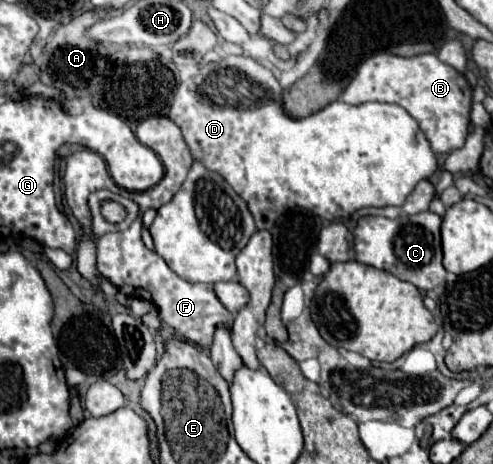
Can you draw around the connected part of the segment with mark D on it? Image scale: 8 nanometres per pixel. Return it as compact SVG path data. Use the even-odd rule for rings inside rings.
M231 55L231 57L227 57L219 63L209 63L195 77L183 81L177 87L177 93L173 97L173 103L171 103L171 109L169 109L169 119L173 123L177 123L179 129L183 131L183 137L185 137L189 149L191 149L193 159L199 159L209 171L217 171L249 203L249 211L253 213L253 217L257 221L258 230L273 230L277 219L296 207L305 207L305 209L313 211L315 215L319 215L327 221L333 221L333 219L347 219L349 215L353 215L353 211L359 211L363 207L401 205L401 203L405 203L405 199L409 197L409 193L413 191L413 187L421 179L433 177L433 173L439 169L437 155L429 147L429 141L425 141L425 137L419 129L419 123L401 105L395 105L395 103L361 103L357 107L357 105L347 105L347 103L335 101L335 103L327 105L325 109L321 109L315 115L309 115L305 119L291 119L281 107L281 87L277 83L277 79L273 77L273 73L269 69L265 69L263 65L259 65L257 61L249 59L249 57Z

